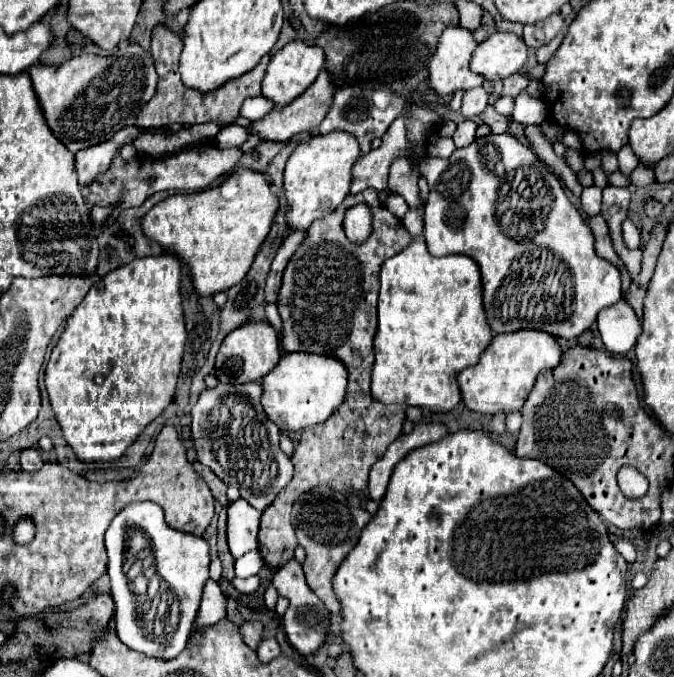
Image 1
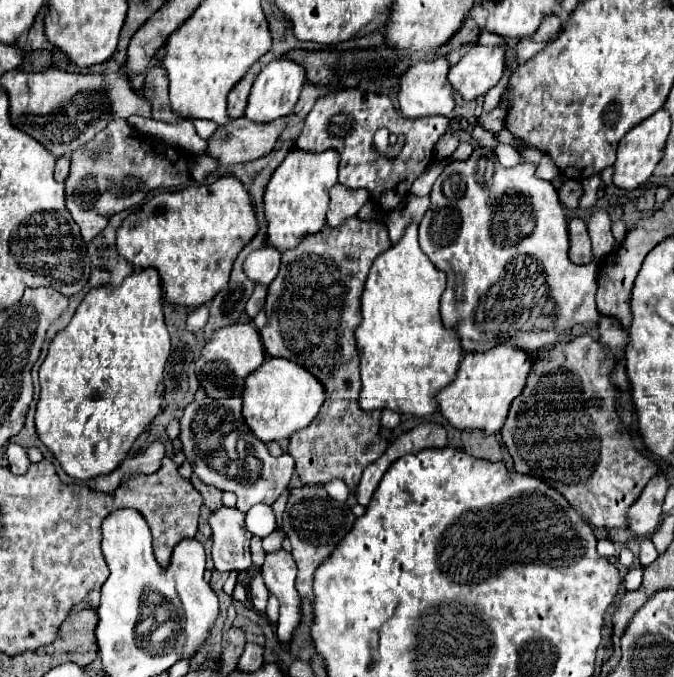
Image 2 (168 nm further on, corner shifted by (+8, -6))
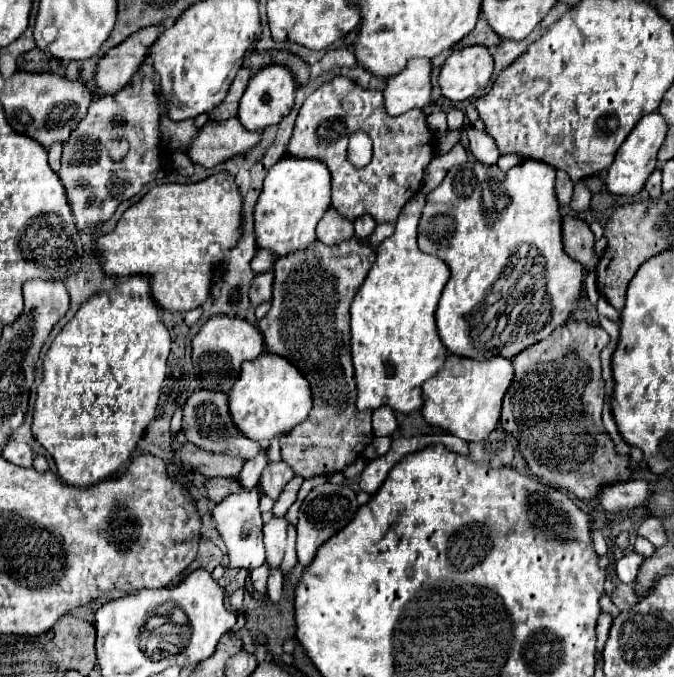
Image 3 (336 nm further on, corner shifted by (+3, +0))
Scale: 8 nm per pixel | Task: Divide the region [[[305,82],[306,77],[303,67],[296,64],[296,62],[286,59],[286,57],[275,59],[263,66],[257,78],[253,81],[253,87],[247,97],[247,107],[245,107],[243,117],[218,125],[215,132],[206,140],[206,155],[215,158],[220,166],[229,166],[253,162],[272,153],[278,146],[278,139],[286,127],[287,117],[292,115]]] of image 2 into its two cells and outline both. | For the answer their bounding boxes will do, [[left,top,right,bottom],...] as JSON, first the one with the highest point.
[[243,57,305,124],[206,117,286,166]]

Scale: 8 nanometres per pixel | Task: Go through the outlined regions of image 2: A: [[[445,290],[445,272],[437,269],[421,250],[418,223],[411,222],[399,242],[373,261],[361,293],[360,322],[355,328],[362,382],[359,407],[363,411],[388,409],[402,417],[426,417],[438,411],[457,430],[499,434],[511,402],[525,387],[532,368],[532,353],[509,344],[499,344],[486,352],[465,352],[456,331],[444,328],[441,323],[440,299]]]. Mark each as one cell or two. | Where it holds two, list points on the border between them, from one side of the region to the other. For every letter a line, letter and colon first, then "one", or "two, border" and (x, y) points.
A: two, border (465, 352), (460, 359), (454, 377), (434, 396), (438, 410)

